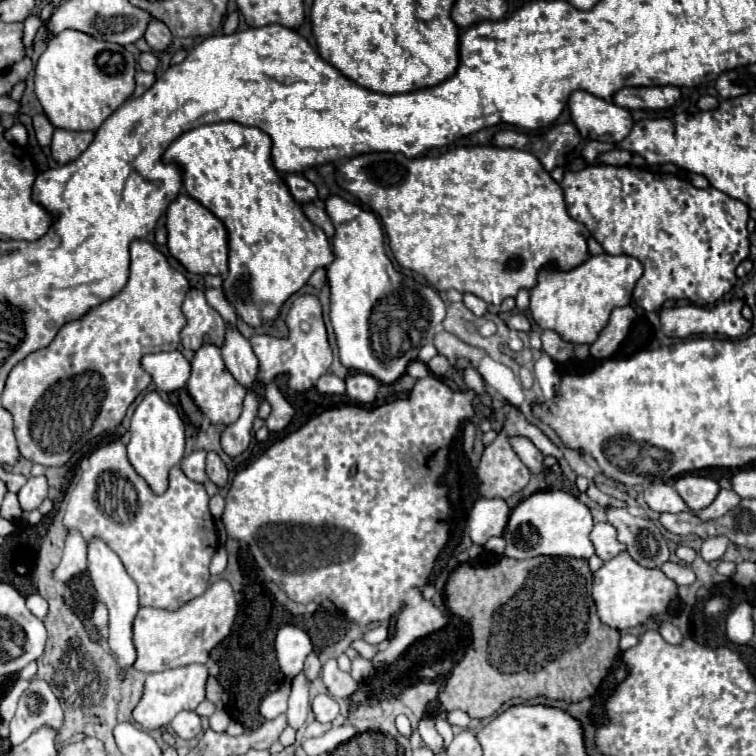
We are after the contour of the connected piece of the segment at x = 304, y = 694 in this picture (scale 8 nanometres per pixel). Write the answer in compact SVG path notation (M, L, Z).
M301 671L291 681L291 695L289 695L289 709L287 709L287 721L293 729L303 727L307 713L309 713L309 687L311 681Z

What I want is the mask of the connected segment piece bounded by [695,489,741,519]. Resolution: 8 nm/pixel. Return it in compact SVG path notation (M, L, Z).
M721 489L719 495L717 495L717 499L715 499L707 509L703 509L703 511L699 511L699 513L695 513L695 515L699 515L701 519L715 519L715 517L725 515L725 513L731 511L733 507L737 507L739 501L741 501L741 497L739 497L735 491L731 491L731 489Z

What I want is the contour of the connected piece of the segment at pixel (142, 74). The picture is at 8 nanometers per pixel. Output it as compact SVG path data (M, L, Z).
M137 71L135 81L137 81L137 87L135 87L133 97L141 97L155 83L155 75L153 73L147 73L147 71Z

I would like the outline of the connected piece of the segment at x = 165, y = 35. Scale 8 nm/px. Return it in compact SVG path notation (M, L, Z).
M157 19L149 21L149 27L145 29L143 37L149 43L149 47L155 49L155 51L163 51L171 43L171 39L173 39L171 33L169 33L169 29L167 29L167 25L161 23L161 21L157 21Z

